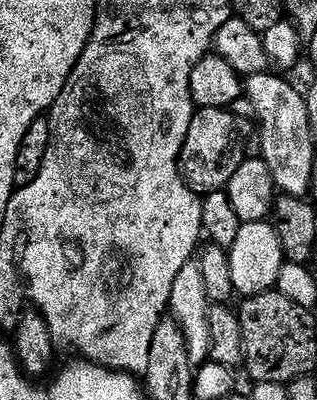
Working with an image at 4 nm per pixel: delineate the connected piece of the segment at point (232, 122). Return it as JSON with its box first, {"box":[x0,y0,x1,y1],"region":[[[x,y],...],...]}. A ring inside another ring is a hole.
{"box":[179,108,253,196],"region":[[[205,108],[199,110],[189,124],[189,136],[185,136],[185,144],[181,148],[179,169],[183,181],[200,195],[206,196],[224,189],[233,172],[237,172],[237,168],[248,157],[243,141],[253,133],[253,126],[245,119],[238,118],[235,112],[231,108]]]}

